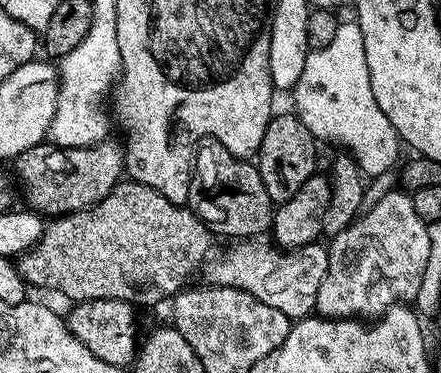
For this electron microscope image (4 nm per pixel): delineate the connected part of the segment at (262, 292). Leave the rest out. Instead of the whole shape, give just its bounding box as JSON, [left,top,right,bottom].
[204,242,328,322]

